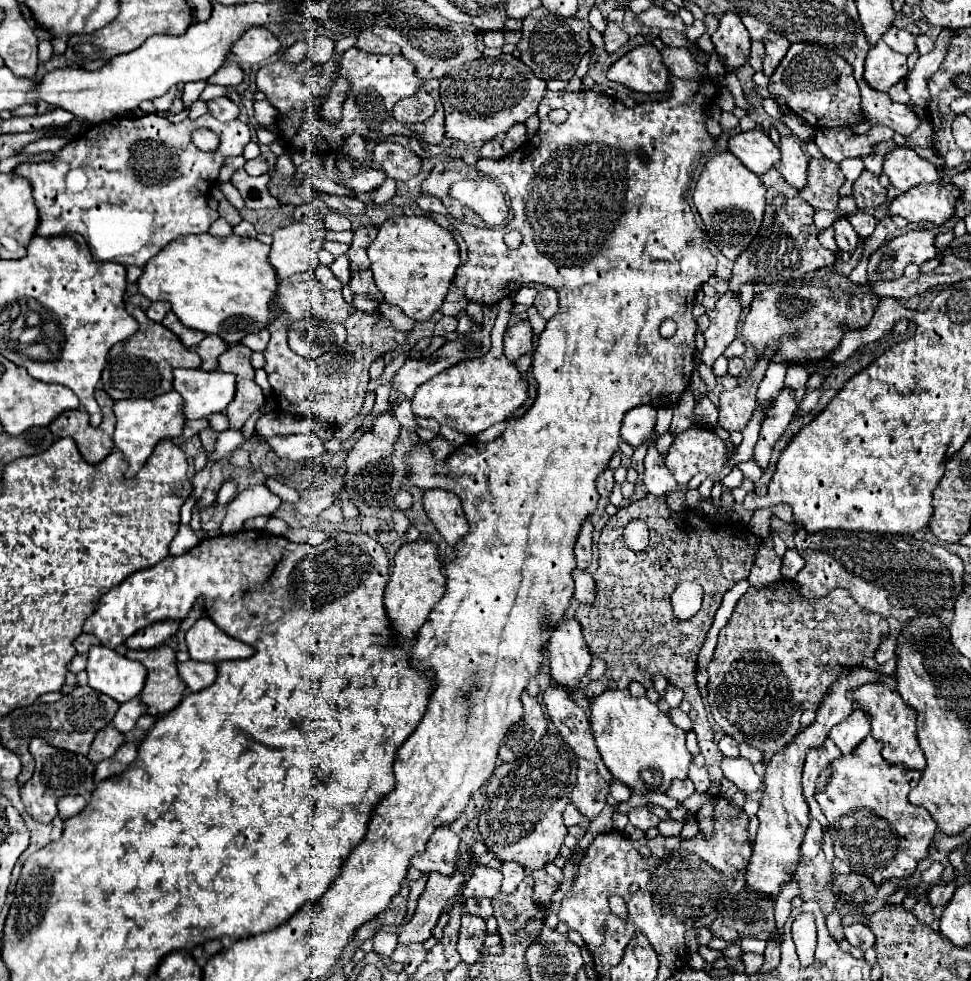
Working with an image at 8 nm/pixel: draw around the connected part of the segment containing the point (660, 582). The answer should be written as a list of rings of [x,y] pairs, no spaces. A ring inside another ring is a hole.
[[[647,494],[643,500],[631,502],[625,508],[619,508],[619,512],[615,516],[609,516],[607,524],[601,530],[599,536],[599,558],[597,558],[597,570],[593,574],[595,580],[595,602],[593,604],[579,604],[575,618],[581,622],[583,626],[583,634],[585,634],[585,642],[589,646],[589,652],[593,658],[599,658],[607,664],[605,674],[597,680],[597,682],[589,682],[585,686],[585,696],[587,700],[593,700],[595,696],[599,696],[605,690],[617,690],[617,688],[627,688],[629,682],[637,680],[637,682],[645,682],[651,680],[653,674],[661,674],[667,678],[669,684],[679,686],[685,692],[685,700],[691,704],[691,708],[697,712],[695,726],[693,730],[697,732],[697,742],[701,748],[701,754],[705,756],[705,768],[709,772],[709,778],[713,782],[719,782],[723,778],[723,772],[719,768],[719,762],[723,758],[723,754],[719,752],[717,744],[713,742],[713,730],[707,719],[707,711],[701,704],[701,696],[699,696],[699,686],[695,682],[695,672],[697,668],[697,654],[699,648],[703,644],[703,638],[709,630],[709,626],[713,624],[713,616],[719,608],[723,599],[723,594],[727,590],[741,580],[747,579],[749,571],[755,562],[755,554],[759,550],[761,538],[755,536],[745,524],[725,524],[725,522],[715,522],[711,518],[707,518],[703,512],[699,510],[681,510],[681,512],[673,512],[667,506],[667,498],[665,496],[653,496]],[[631,518],[641,518],[647,522],[651,538],[649,538],[649,546],[645,550],[631,550],[627,548],[627,544],[623,542],[623,526],[631,520]],[[681,582],[695,582],[701,584],[705,590],[703,596],[703,606],[701,610],[691,618],[691,620],[679,620],[673,614],[673,606],[671,606],[671,594],[673,590],[681,584]],[[639,668],[645,668],[647,674],[641,674]]]

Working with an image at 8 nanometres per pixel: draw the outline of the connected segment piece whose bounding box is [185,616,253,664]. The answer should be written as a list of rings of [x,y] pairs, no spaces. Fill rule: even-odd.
[[[201,616],[187,630],[187,650],[193,660],[199,662],[223,662],[223,660],[239,660],[249,658],[253,648],[245,642],[239,642],[227,636],[209,616]]]

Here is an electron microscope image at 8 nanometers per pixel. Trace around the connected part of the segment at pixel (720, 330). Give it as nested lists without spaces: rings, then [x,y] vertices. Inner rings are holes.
[[[727,290],[719,296],[715,308],[706,311],[711,326],[705,330],[705,350],[701,352],[701,360],[705,364],[713,364],[715,358],[723,354],[723,350],[735,340],[737,336],[737,324],[741,318],[741,304],[739,294],[733,290]]]

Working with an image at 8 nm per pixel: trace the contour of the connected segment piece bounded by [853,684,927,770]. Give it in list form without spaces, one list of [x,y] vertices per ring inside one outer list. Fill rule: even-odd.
[[[867,684],[867,686],[855,688],[853,698],[855,698],[855,702],[859,702],[861,710],[865,710],[869,716],[871,734],[879,742],[883,742],[883,750],[881,750],[883,758],[889,764],[903,764],[905,768],[923,770],[927,762],[925,762],[925,754],[917,742],[917,728],[915,728],[917,712],[901,700],[897,690],[891,690],[885,684]]]

